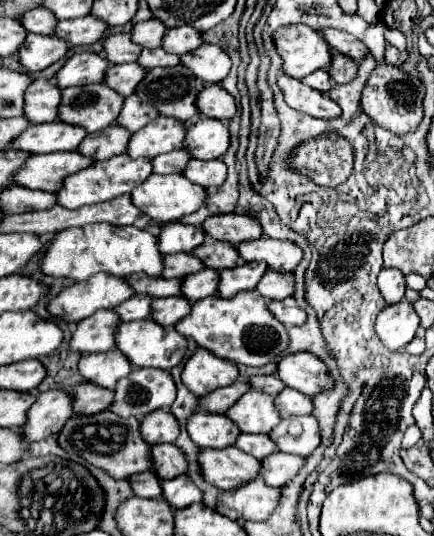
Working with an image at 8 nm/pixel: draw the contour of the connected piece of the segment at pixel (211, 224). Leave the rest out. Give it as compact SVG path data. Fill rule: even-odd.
M218 214L210 216L202 224L204 232L212 236L214 240L226 240L234 246L240 242L252 242L262 238L262 226L258 218L252 216L242 216L242 214Z

